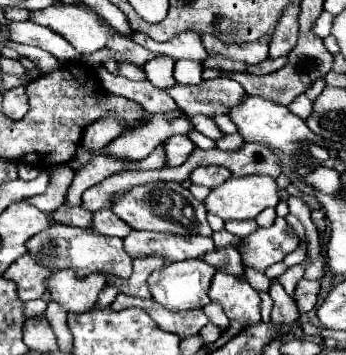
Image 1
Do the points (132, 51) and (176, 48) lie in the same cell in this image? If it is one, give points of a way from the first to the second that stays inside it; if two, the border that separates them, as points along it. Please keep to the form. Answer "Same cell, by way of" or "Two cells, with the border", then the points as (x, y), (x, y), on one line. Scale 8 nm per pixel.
Two cells, with the border (131, 38), (136, 43), (142, 45), (142, 47), (145, 47), (146, 49), (156, 54)

